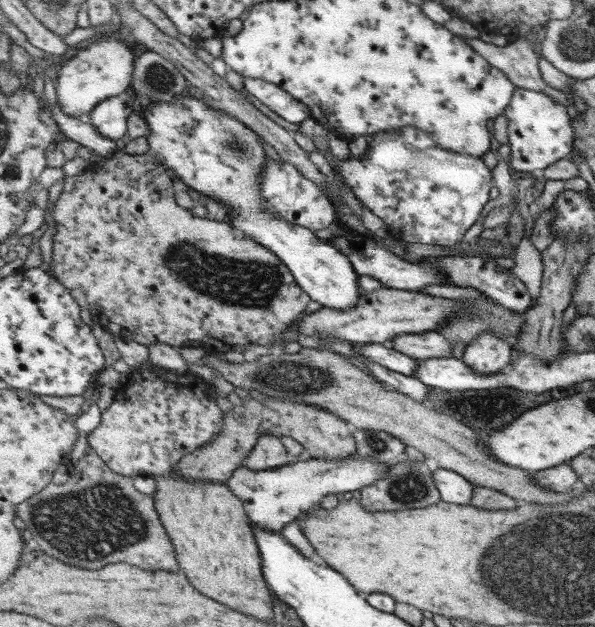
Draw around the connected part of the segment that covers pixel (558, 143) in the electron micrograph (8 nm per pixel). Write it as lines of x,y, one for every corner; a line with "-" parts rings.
516,87
503,116
508,123
511,174
542,173
544,168
569,156
574,149
573,116
569,115
566,106
544,92

